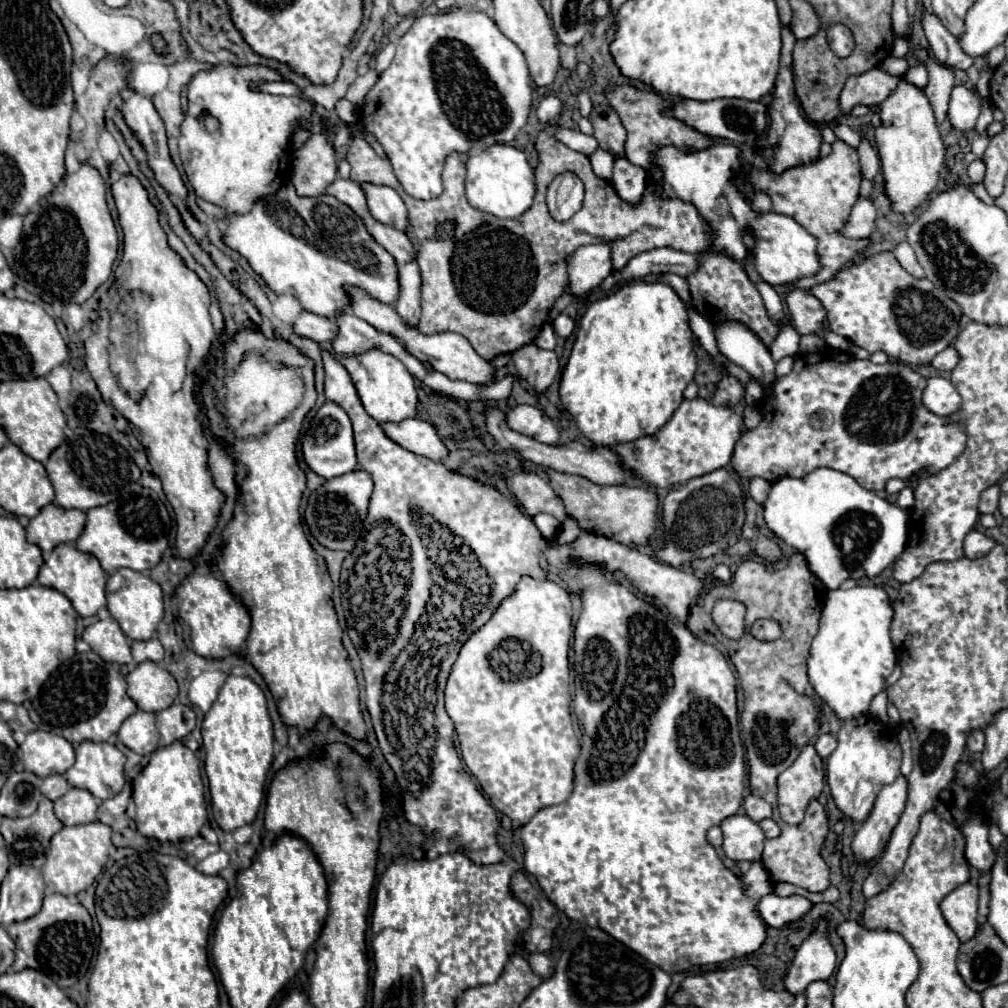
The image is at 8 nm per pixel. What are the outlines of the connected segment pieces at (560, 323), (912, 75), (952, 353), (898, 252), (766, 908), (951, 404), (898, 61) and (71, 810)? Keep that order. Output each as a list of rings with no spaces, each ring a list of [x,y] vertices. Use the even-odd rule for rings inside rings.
[[[559,314],[559,316],[555,318],[555,322],[553,322],[553,328],[555,328],[555,332],[557,332],[559,336],[569,338],[571,332],[573,332],[573,328],[575,328],[575,322],[573,322],[567,314]]]
[[[915,66],[915,68],[911,68],[903,78],[905,78],[905,82],[917,86],[919,90],[923,90],[923,88],[927,86],[927,70],[925,70],[923,66]]]
[[[949,346],[949,348],[945,348],[943,352],[939,352],[939,354],[933,358],[931,366],[937,368],[937,370],[953,370],[953,368],[957,366],[957,360],[959,360],[957,350],[955,350],[953,346]]]
[[[901,242],[901,244],[893,250],[893,254],[895,254],[895,258],[899,260],[899,264],[901,264],[911,276],[915,276],[915,278],[923,278],[923,276],[925,276],[925,274],[923,274],[923,268],[919,266],[919,262],[917,262],[917,258],[915,258],[913,248],[911,248],[907,242]]]
[[[769,894],[757,902],[757,910],[769,926],[787,928],[789,924],[799,920],[803,914],[807,914],[813,905],[805,896],[781,898],[777,894]]]
[[[929,378],[927,388],[923,392],[923,404],[939,416],[949,416],[961,410],[961,396],[953,388],[953,384],[945,378]]]
[[[895,56],[887,58],[883,64],[885,64],[885,68],[889,68],[889,72],[893,72],[895,76],[903,76],[903,74],[909,70],[909,64],[907,64],[903,58],[895,58]]]
[[[71,788],[61,800],[55,800],[55,816],[65,826],[79,826],[97,820],[97,800],[89,792]]]

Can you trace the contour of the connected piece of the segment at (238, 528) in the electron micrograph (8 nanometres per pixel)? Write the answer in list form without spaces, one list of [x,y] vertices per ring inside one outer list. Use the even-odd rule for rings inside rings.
[[[243,330],[239,332],[231,342],[224,345],[225,357],[224,366],[220,371],[215,372],[213,381],[213,372],[211,371],[206,381],[201,383],[200,398],[206,409],[206,414],[210,420],[210,429],[212,434],[221,443],[223,435],[226,434],[226,418],[217,408],[219,400],[213,396],[213,386],[215,381],[221,380],[227,372],[237,368],[245,354],[257,352],[265,356],[271,362],[285,364],[289,368],[299,370],[299,376],[303,380],[305,392],[301,404],[283,420],[279,420],[275,426],[265,430],[263,434],[249,436],[249,438],[235,438],[231,450],[233,458],[237,464],[245,466],[245,474],[239,482],[239,498],[235,504],[233,520],[227,524],[223,530],[223,550],[217,556],[217,568],[223,576],[223,582],[229,586],[233,594],[237,594],[247,608],[251,616],[251,632],[247,638],[247,656],[249,662],[255,666],[255,670],[263,676],[265,684],[269,686],[273,700],[277,702],[281,720],[285,726],[295,728],[297,734],[303,738],[321,716],[327,716],[331,724],[339,730],[343,730],[349,738],[353,740],[365,740],[367,728],[363,722],[361,706],[359,706],[359,684],[355,680],[347,650],[341,644],[341,624],[333,608],[333,582],[327,574],[323,558],[311,548],[303,526],[301,526],[301,514],[299,514],[299,502],[305,492],[305,472],[297,464],[295,456],[295,442],[303,424],[305,414],[311,410],[309,408],[309,358],[299,354],[291,344],[285,344],[285,340],[275,338],[267,340],[259,330]]]

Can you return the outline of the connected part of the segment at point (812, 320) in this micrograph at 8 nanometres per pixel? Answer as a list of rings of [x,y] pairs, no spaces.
[[[793,288],[787,294],[785,302],[789,308],[791,322],[799,334],[813,334],[823,330],[823,320],[827,316],[825,316],[825,308],[815,296],[807,294],[805,290]]]

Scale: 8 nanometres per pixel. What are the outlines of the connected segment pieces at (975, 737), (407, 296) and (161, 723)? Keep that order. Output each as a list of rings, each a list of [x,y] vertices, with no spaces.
[[[981,730],[971,732],[971,736],[969,736],[969,740],[967,740],[967,748],[969,748],[971,752],[981,752],[983,746],[985,746],[985,736],[983,736],[983,732],[981,732]]]
[[[415,260],[399,266],[397,282],[399,282],[399,298],[395,302],[395,308],[397,312],[401,312],[401,316],[405,316],[405,320],[409,320],[409,324],[417,326],[417,320],[421,316],[421,306],[419,306],[421,274]]]
[[[173,704],[167,710],[157,712],[157,728],[161,734],[159,748],[165,748],[181,740],[195,728],[195,712],[191,710],[191,706]]]

